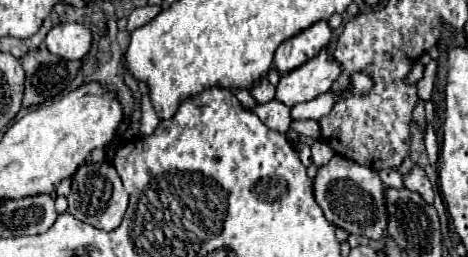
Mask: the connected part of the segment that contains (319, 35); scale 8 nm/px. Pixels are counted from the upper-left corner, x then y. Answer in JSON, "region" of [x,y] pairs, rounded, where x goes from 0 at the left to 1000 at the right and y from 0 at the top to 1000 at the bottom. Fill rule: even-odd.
{"region":[[[679,78],[654,117],[637,125],[632,140],[607,156],[585,218],[585,257],[598,288],[611,288],[620,272],[632,272],[662,226],[671,226],[692,179],[701,179],[709,140],[705,101],[697,78]]]}

